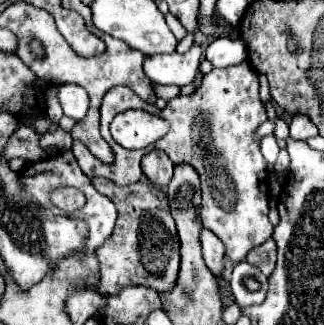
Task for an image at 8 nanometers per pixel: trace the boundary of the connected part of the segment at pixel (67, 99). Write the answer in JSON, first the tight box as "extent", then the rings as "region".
{"extent":[57,84,89,120],"region":[[[61,84],[57,86],[57,100],[65,112],[65,116],[75,118],[75,120],[83,120],[83,116],[89,110],[89,96],[85,94],[85,90],[77,84]]]}

